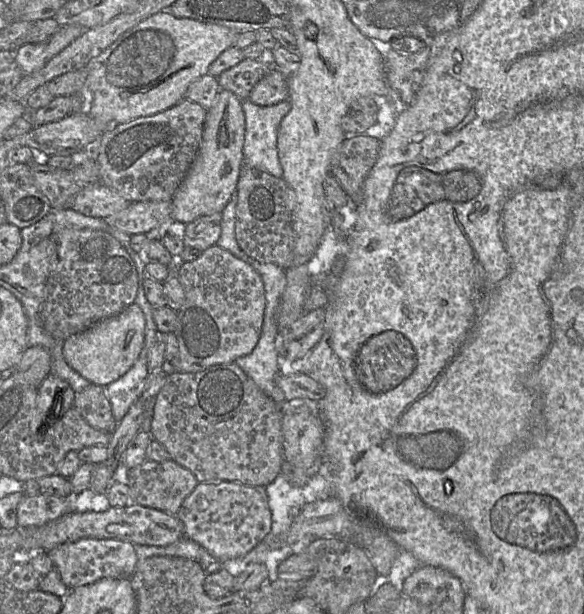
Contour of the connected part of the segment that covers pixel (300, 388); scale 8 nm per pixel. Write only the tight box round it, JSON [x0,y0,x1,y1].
[276,373,326,401]

